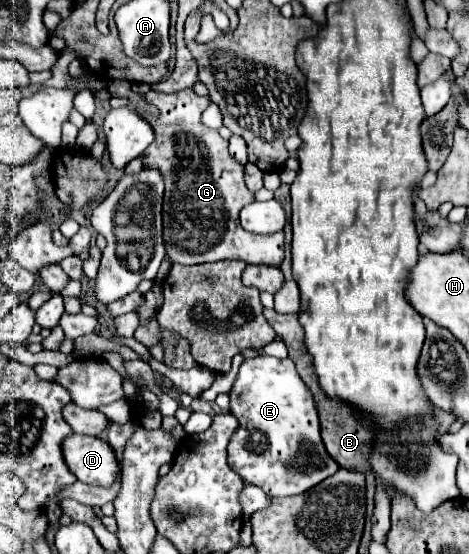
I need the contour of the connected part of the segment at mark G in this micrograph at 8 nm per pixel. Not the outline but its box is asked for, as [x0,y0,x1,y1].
[139,89,283,267]

